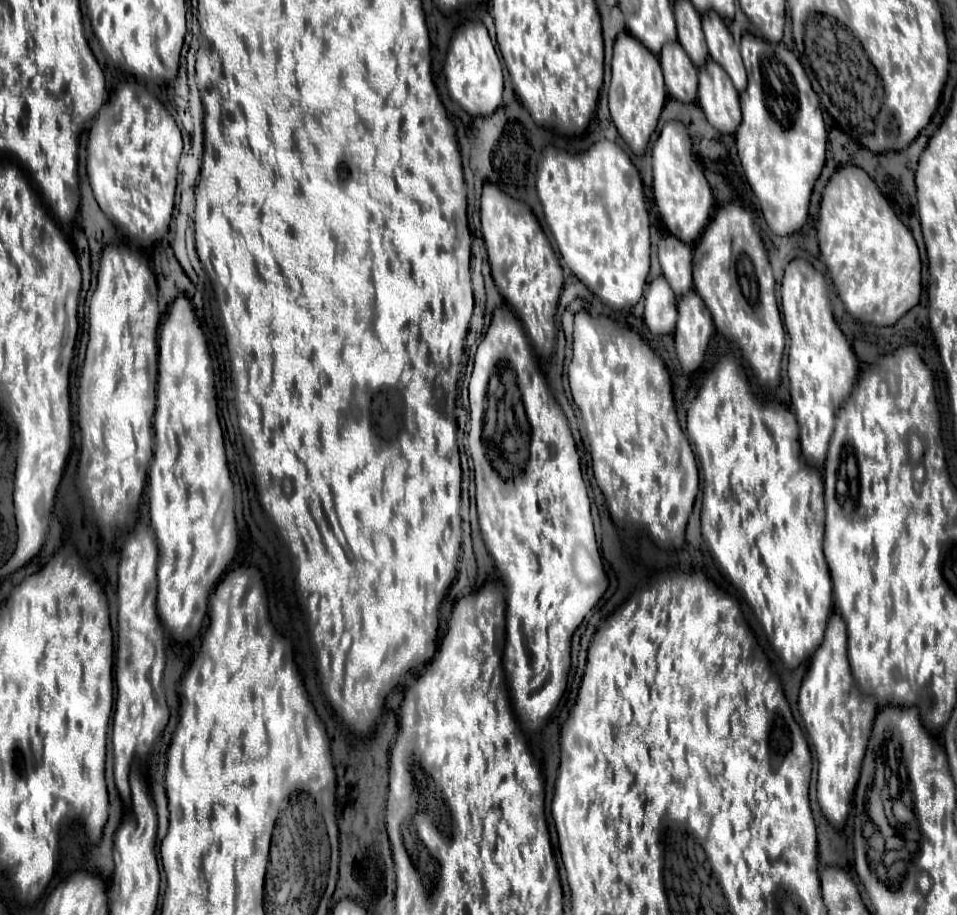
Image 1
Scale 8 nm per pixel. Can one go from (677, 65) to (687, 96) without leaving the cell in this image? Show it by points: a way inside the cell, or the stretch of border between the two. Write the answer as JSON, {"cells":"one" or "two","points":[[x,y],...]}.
{"cells":"one","points":[[690,93]]}

